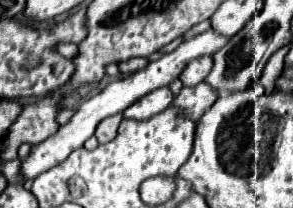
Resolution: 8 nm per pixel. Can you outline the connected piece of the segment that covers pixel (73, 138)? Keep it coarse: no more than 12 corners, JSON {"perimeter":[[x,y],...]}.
{"perimeter":[[213,30],[143,70],[109,82],[67,124],[35,144],[23,180],[61,164],[107,116],[169,86],[197,56],[227,44]]}

